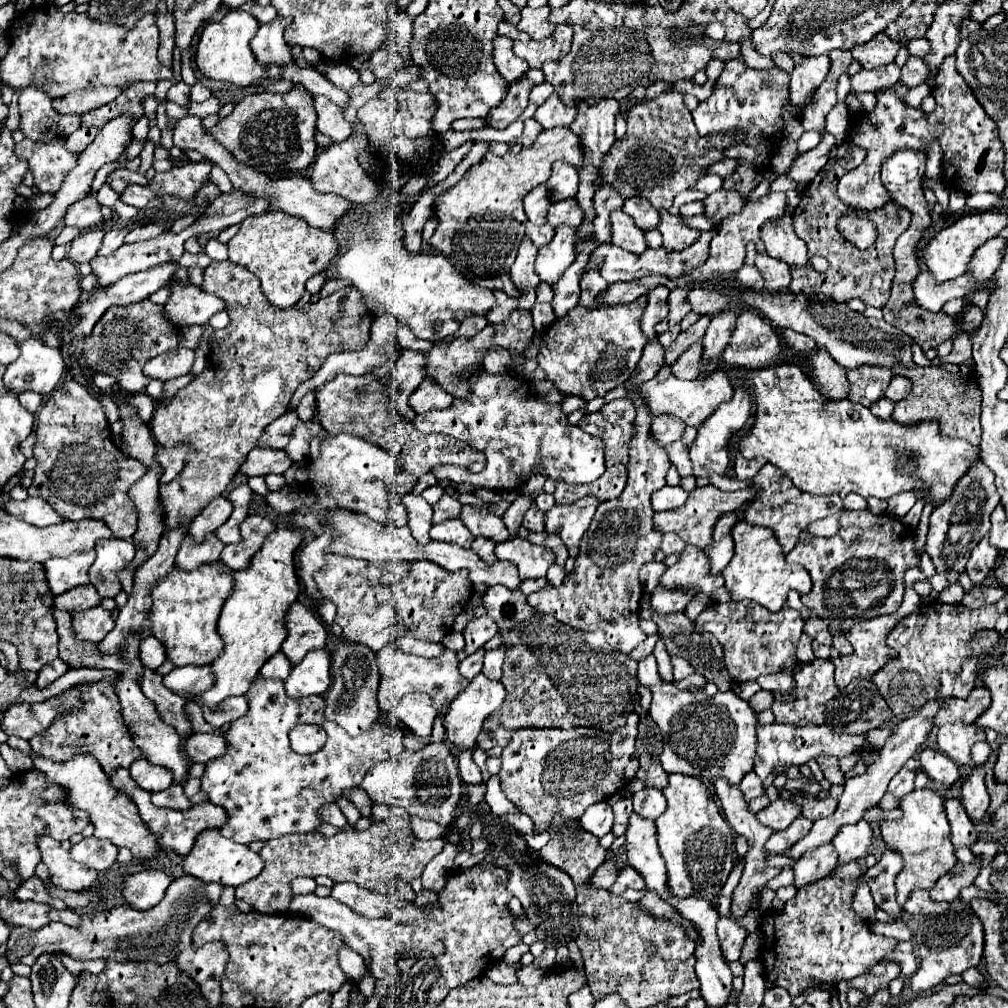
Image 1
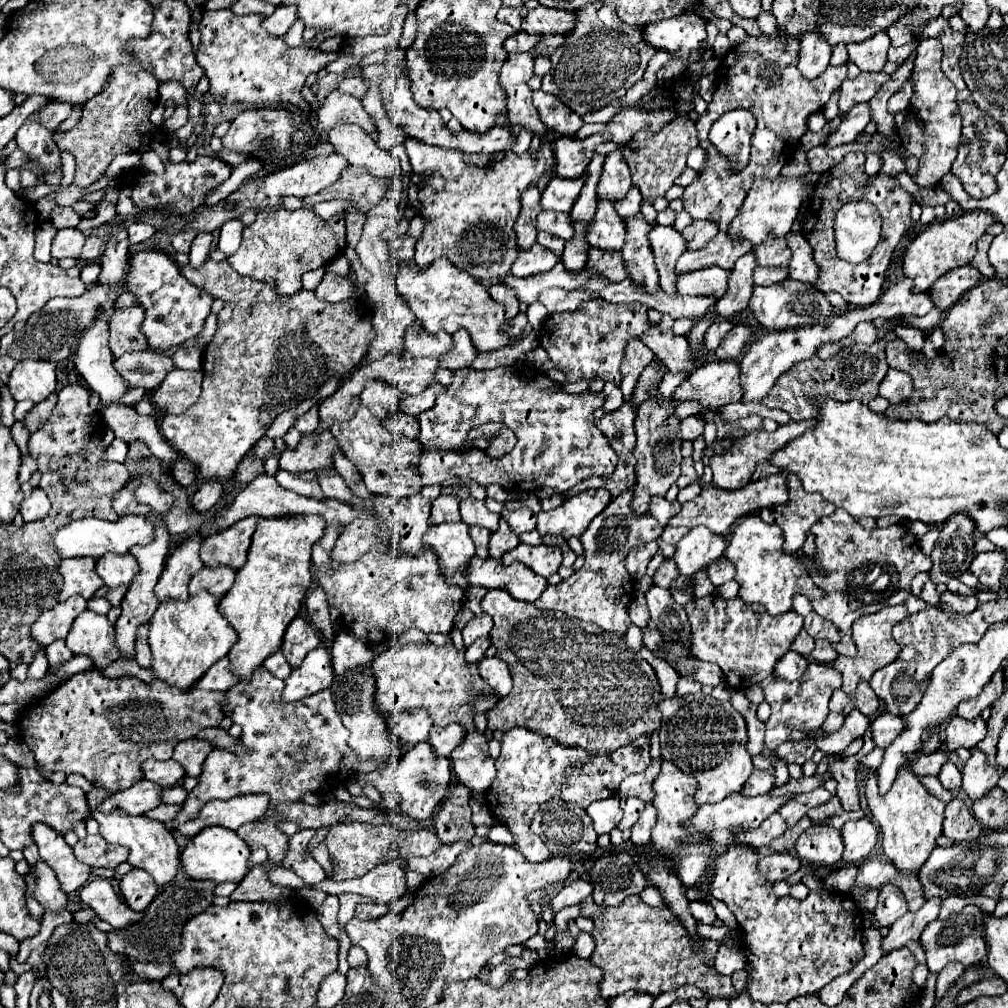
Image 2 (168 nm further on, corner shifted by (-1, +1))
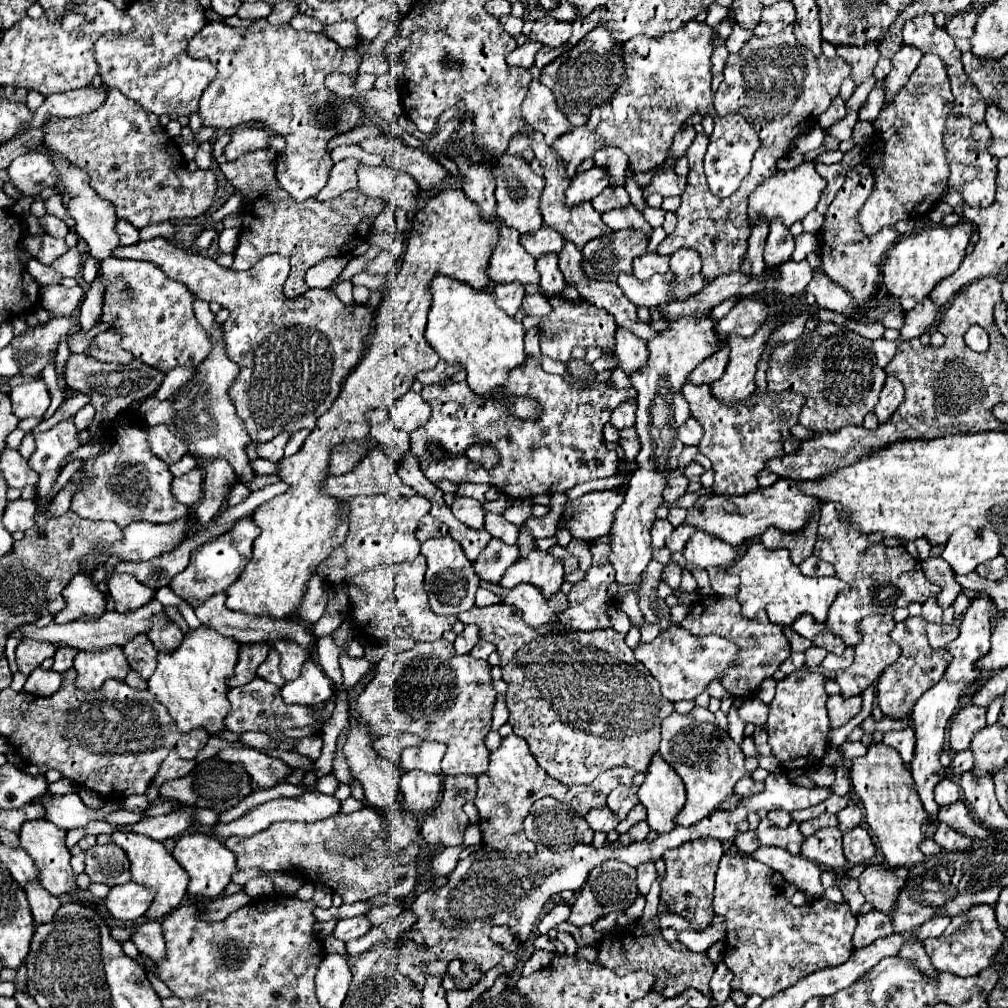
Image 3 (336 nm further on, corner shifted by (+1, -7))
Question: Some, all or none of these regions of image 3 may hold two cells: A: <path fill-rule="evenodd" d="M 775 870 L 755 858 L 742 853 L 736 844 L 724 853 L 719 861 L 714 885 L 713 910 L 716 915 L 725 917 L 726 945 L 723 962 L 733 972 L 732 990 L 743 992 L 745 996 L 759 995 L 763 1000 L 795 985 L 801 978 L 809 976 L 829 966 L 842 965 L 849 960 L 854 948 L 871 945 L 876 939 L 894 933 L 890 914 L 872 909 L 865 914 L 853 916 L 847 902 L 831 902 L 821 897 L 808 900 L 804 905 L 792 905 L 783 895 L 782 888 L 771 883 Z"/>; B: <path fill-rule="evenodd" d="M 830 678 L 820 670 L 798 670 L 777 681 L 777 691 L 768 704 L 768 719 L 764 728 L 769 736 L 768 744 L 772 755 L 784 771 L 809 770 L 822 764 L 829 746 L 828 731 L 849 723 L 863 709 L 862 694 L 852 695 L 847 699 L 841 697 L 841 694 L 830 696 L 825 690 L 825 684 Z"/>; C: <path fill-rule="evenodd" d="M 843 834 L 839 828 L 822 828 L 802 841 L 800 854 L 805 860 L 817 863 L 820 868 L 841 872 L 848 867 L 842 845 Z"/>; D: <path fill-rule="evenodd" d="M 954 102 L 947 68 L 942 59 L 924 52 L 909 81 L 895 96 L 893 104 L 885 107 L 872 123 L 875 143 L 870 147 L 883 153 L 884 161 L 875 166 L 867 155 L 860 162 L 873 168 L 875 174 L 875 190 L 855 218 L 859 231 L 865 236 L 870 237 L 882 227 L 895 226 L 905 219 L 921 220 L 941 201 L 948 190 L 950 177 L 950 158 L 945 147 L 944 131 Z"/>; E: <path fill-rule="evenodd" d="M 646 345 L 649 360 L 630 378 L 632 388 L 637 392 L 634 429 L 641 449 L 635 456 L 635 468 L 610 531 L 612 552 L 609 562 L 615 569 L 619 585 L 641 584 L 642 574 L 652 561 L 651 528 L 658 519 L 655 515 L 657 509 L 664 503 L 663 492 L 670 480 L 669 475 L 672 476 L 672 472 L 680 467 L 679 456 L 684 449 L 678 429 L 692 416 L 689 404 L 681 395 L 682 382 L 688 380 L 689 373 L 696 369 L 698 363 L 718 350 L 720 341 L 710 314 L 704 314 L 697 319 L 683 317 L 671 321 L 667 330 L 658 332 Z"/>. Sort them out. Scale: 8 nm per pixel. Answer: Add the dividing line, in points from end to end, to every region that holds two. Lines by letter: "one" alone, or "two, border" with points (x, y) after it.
A: two, border (856, 916), (856, 925), (852, 935), (854, 947)
B: two, border (830, 696), (825, 704), (829, 724), (832, 727)
C: one
D: one
E: one

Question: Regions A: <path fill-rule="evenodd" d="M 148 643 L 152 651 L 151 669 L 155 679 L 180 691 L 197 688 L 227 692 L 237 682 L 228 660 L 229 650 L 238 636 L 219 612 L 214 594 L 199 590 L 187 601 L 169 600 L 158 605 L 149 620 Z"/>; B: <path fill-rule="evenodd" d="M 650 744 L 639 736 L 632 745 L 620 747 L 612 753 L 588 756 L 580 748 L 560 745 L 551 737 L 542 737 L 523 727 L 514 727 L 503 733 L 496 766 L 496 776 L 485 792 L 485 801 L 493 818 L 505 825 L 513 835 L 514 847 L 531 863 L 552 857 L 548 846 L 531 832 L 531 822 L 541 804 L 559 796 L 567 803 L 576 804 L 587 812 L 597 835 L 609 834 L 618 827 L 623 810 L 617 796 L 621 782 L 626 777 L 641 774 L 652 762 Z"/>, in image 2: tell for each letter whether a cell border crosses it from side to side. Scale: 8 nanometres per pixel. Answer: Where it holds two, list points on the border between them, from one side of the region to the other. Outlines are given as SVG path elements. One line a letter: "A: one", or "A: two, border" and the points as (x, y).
A: two, border (227, 656), (219, 659), (196, 685)
B: two, border (615, 793), (613, 796), (608, 796), (605, 799), (595, 800), (586, 810)

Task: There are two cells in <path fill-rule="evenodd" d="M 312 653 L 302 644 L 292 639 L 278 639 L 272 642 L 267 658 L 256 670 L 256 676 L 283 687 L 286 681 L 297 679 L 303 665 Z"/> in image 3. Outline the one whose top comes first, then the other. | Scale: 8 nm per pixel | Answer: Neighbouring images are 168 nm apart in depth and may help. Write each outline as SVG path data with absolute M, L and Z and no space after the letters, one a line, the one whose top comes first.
M278 639L272 642L271 647L279 653L279 670L286 681L297 679L302 673L303 665L312 656L308 648L292 639Z
M270 648L268 651L267 658L256 670L256 676L262 677L265 681L277 685L277 687L283 687L285 685L285 678L281 675L279 670L280 656L276 649Z

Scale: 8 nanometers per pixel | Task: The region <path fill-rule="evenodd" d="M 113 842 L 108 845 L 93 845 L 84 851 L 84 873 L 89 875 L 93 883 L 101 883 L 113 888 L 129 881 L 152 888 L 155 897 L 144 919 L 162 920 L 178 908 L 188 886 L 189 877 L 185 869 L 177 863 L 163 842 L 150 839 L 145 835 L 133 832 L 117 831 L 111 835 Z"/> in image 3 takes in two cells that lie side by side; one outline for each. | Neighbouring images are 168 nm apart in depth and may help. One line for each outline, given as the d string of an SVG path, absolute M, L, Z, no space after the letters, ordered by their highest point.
M117 831L111 835L114 845L124 849L130 861L131 880L134 883L152 888L155 897L149 909L147 909L144 919L162 920L164 916L171 914L178 908L183 899L188 886L189 877L185 869L177 863L172 853L169 853L163 842L150 839L145 835L133 832Z
M113 842L108 845L93 845L84 851L84 873L93 883L101 883L113 888L131 880L130 861L124 849Z

